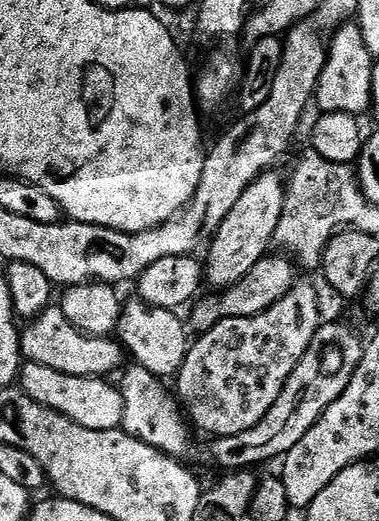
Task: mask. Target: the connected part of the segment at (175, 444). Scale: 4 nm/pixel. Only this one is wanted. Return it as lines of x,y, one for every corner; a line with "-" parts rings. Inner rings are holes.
136,365
129,366
124,368
123,374
120,376
122,379
119,380
121,396
125,405
121,427
131,437
159,449
165,455
184,456
184,451
189,447
190,428
187,426
186,416
183,414
183,408
176,394
170,388
168,391
161,384
164,382
147,369

